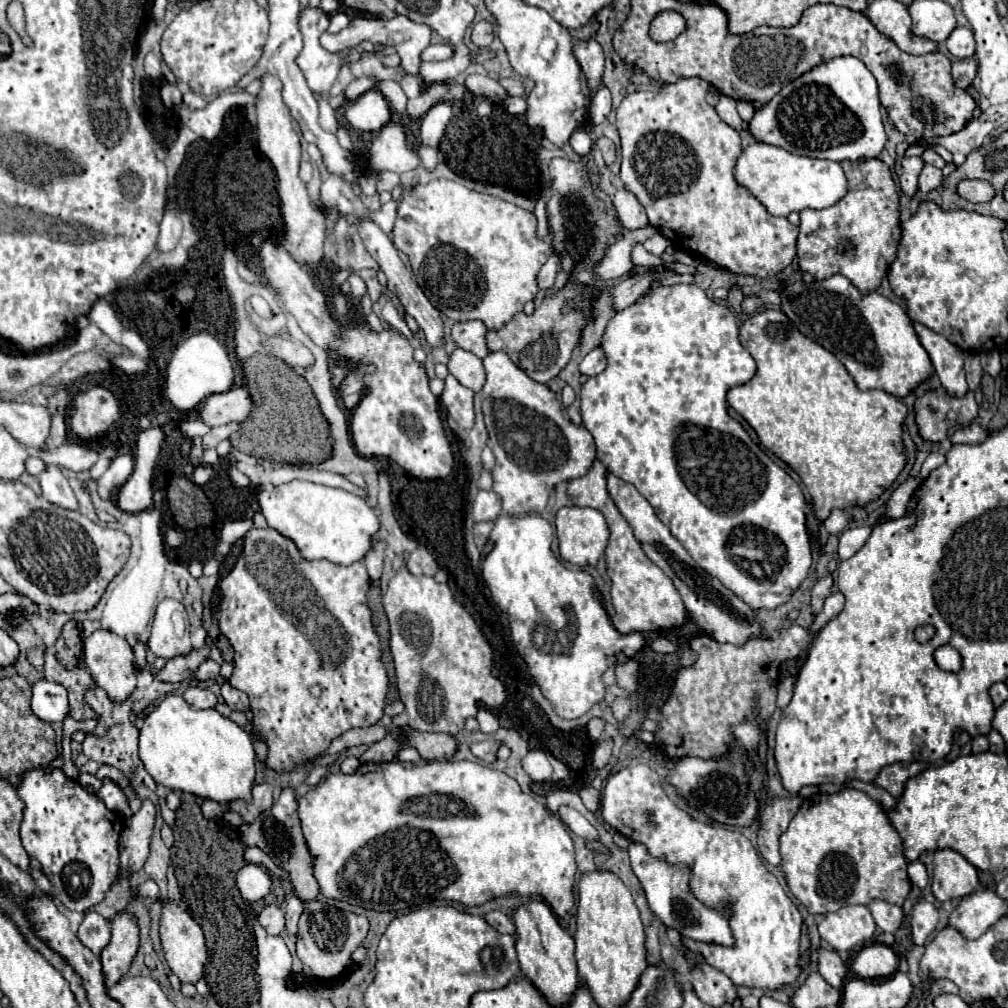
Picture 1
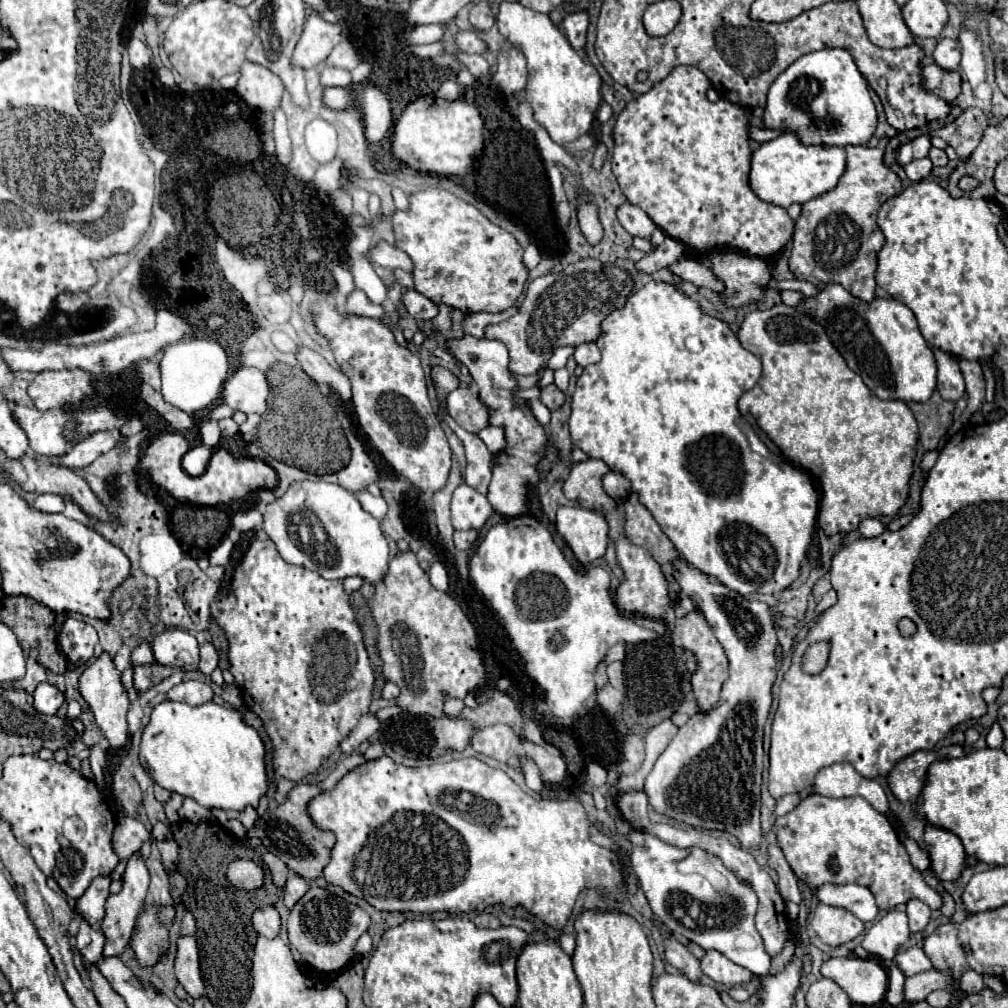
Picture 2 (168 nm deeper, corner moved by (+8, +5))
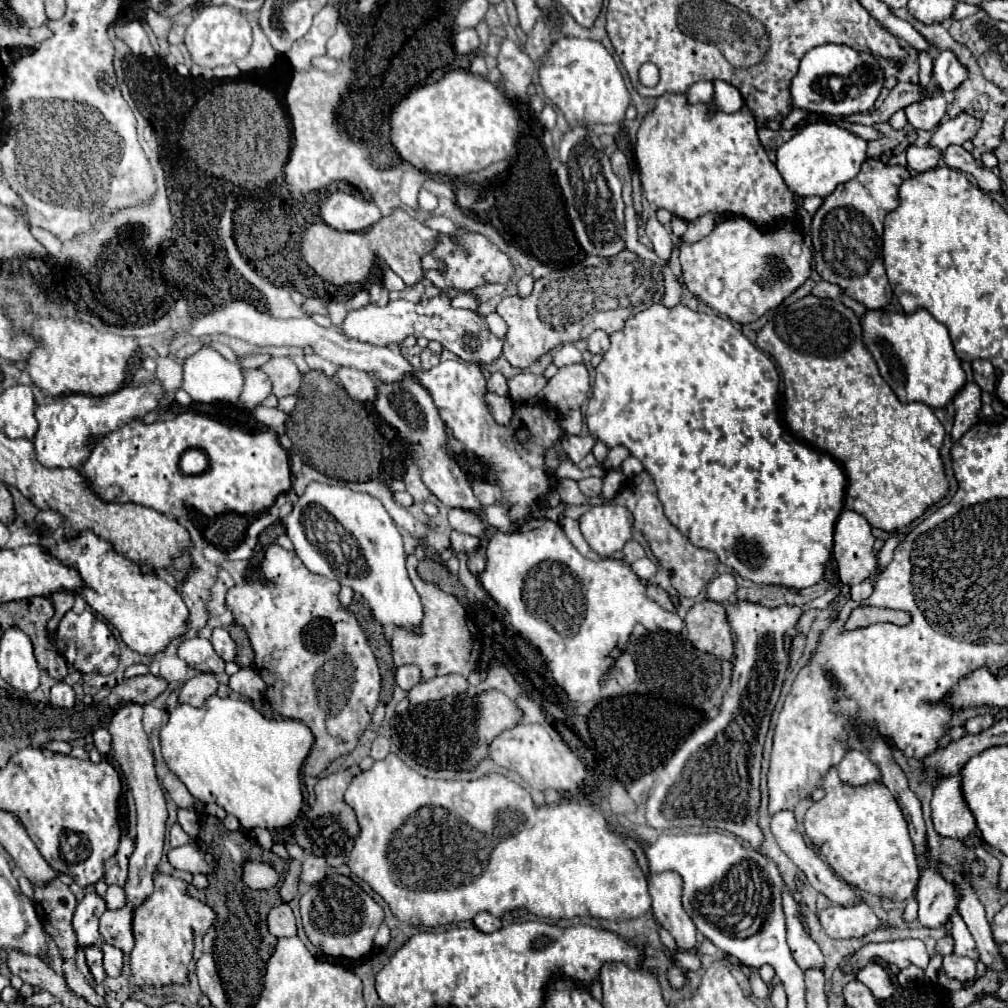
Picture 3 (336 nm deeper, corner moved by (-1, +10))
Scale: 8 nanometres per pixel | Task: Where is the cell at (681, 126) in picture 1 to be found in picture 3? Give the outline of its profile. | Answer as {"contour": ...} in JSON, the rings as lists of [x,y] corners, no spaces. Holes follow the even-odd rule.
{"contour":[[[663,94],[661,98],[657,98],[655,110],[643,118],[643,124],[637,132],[635,160],[641,170],[639,174],[643,194],[649,200],[651,208],[665,208],[673,216],[679,216],[687,222],[713,210],[721,216],[745,216],[757,226],[765,228],[779,222],[781,218],[793,218],[795,214],[795,198],[789,188],[785,188],[777,166],[763,150],[757,138],[755,118],[747,106],[743,106],[735,114],[711,114],[707,104],[689,104],[685,94]]]}

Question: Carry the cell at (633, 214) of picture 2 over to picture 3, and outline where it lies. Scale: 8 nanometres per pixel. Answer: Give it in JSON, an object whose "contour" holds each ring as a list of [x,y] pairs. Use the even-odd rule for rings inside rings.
{"contour":[[[651,216],[645,224],[645,232],[653,244],[653,250],[655,254],[659,256],[661,260],[661,266],[663,270],[669,270],[669,260],[671,260],[671,248],[673,248],[673,242],[671,242],[671,234],[665,230],[665,226],[655,218]]]}

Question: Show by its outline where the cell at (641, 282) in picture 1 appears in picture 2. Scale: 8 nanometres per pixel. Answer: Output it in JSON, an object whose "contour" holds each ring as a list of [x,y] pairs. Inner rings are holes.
{"contour":[[[666,237],[666,241],[660,247],[656,247],[656,251],[648,253],[646,257],[642,257],[636,263],[636,267],[638,267],[640,273],[652,275],[652,273],[676,263],[680,259],[680,255],[684,253],[684,247],[686,247],[684,243],[680,243],[680,241],[672,239],[672,237]]]}

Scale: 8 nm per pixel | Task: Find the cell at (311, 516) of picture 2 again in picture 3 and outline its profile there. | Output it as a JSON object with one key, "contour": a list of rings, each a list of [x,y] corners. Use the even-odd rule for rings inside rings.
{"contour":[[[313,482],[307,488],[307,492],[295,502],[293,512],[285,518],[285,526],[287,526],[287,536],[291,538],[297,556],[303,560],[303,564],[311,572],[327,576],[331,580],[337,578],[339,584],[349,586],[353,588],[353,592],[361,594],[371,606],[373,620],[381,624],[383,628],[395,626],[395,628],[419,632],[421,620],[423,620],[423,604],[405,570],[403,540],[391,516],[387,514],[387,510],[377,498],[353,492],[347,486],[329,486],[329,484]]]}

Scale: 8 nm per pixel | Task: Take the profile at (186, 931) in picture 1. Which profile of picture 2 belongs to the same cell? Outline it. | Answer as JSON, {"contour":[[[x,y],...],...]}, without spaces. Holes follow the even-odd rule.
{"contour":[[[180,935],[176,941],[174,973],[178,983],[186,989],[186,993],[192,999],[204,995],[204,983],[200,977],[200,963],[198,963],[198,943],[192,935]]]}

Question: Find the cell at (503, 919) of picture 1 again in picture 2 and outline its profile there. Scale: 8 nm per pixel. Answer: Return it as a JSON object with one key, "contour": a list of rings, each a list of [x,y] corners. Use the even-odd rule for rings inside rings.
{"contour":[[[478,913],[474,917],[476,927],[490,927],[490,929],[498,929],[500,927],[500,919],[494,913]]]}

